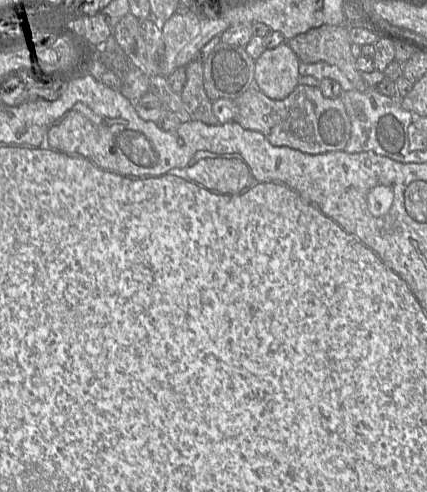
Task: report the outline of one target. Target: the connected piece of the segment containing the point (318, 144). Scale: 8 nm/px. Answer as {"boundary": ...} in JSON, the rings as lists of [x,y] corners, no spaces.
{"boundary":[[[252,85],[236,99],[235,122],[262,133],[274,146],[285,146],[307,154],[342,151],[351,133],[351,122],[340,97],[326,98],[319,87],[298,85],[282,100],[273,100]]]}

